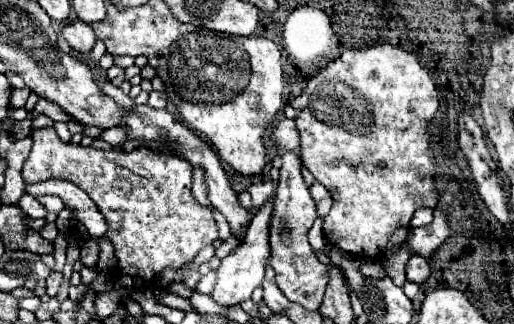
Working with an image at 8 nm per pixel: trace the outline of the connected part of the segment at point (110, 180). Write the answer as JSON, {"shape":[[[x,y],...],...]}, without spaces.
{"shape":[[[53,126],[47,128],[37,128],[31,132],[33,146],[31,154],[23,164],[23,180],[25,184],[35,184],[35,182],[45,182],[49,178],[61,178],[69,180],[81,190],[89,194],[89,198],[95,202],[97,210],[105,216],[107,222],[107,232],[103,234],[115,250],[117,258],[117,272],[123,276],[135,278],[135,282],[149,284],[153,278],[157,278],[163,270],[179,270],[185,268],[195,260],[201,248],[213,244],[219,234],[217,234],[217,222],[213,220],[213,214],[207,206],[201,206],[195,196],[191,194],[191,172],[193,166],[187,164],[187,160],[163,154],[159,156],[157,152],[151,150],[133,150],[133,152],[123,152],[123,150],[95,150],[95,148],[83,148],[75,144],[65,144],[59,140],[57,132]]]}

